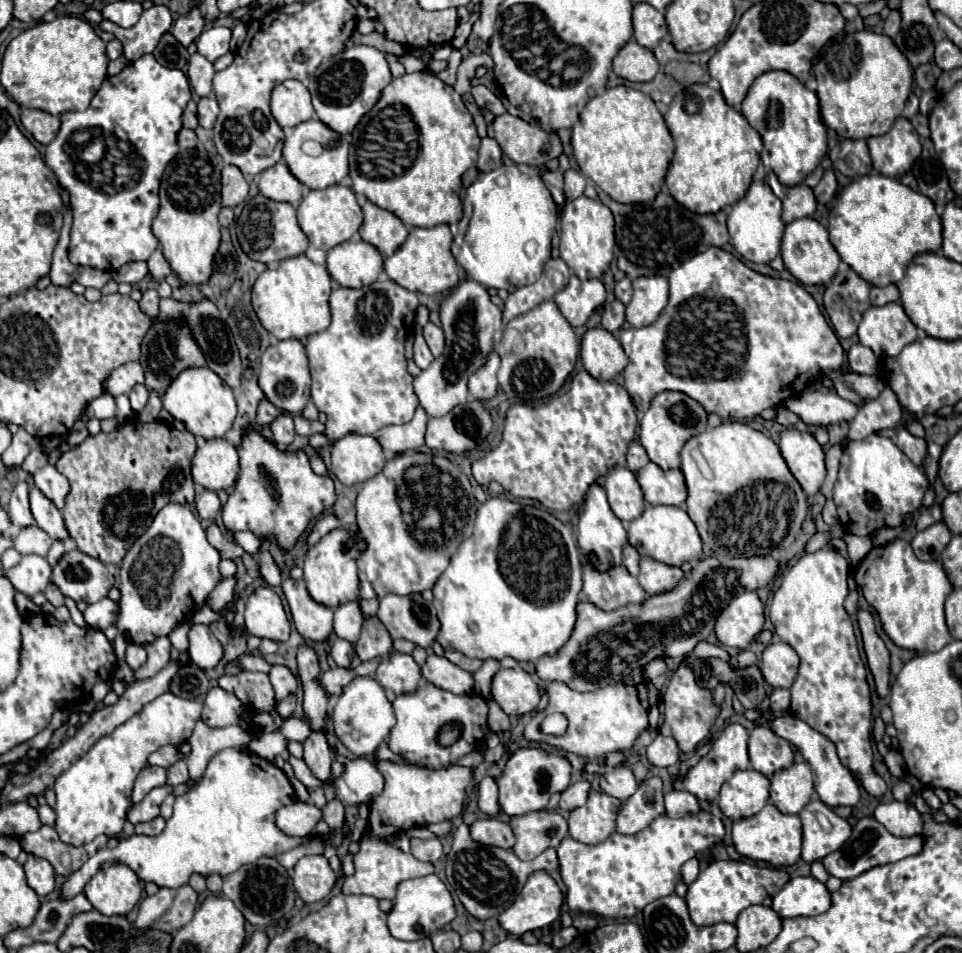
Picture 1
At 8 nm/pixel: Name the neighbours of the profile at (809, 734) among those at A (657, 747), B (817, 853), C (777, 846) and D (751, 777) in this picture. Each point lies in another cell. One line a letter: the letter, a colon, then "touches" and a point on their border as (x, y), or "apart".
A: apart
B: touches (823, 802)
C: apart
D: apart

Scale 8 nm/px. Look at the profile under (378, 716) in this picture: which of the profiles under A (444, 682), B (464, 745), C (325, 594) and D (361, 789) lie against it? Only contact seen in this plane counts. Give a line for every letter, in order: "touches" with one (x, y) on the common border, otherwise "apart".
A: apart
B: touches (391, 729)
C: apart
D: touches (360, 756)

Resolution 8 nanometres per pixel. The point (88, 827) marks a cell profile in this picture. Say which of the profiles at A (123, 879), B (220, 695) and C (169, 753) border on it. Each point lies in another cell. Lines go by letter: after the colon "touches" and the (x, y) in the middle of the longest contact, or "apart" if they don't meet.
A: apart
B: touches (201, 708)
C: touches (155, 751)

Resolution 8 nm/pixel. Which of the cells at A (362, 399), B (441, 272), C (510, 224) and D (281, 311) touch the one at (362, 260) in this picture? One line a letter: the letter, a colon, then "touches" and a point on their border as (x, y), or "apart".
A: touches (360, 287)
B: touches (383, 264)
C: apart
D: touches (328, 272)

